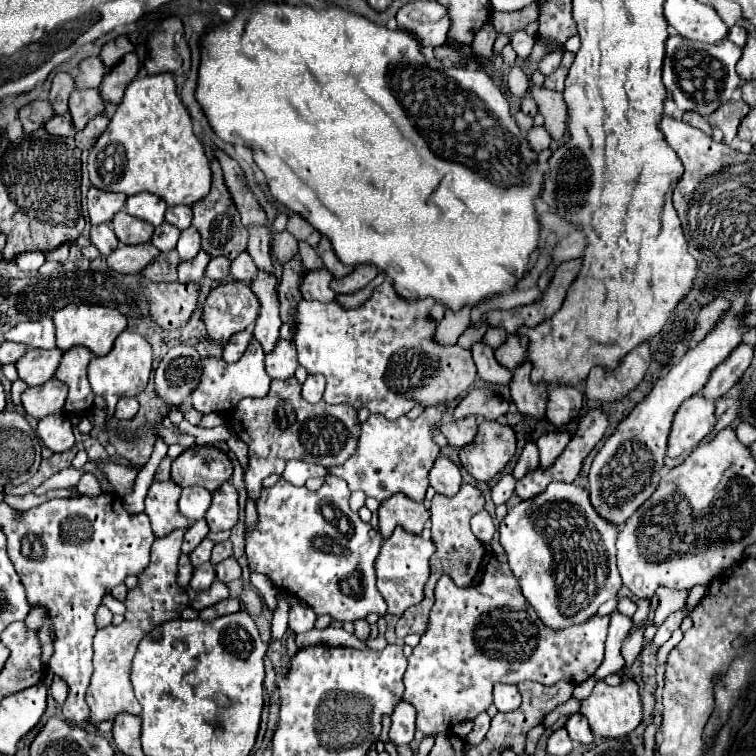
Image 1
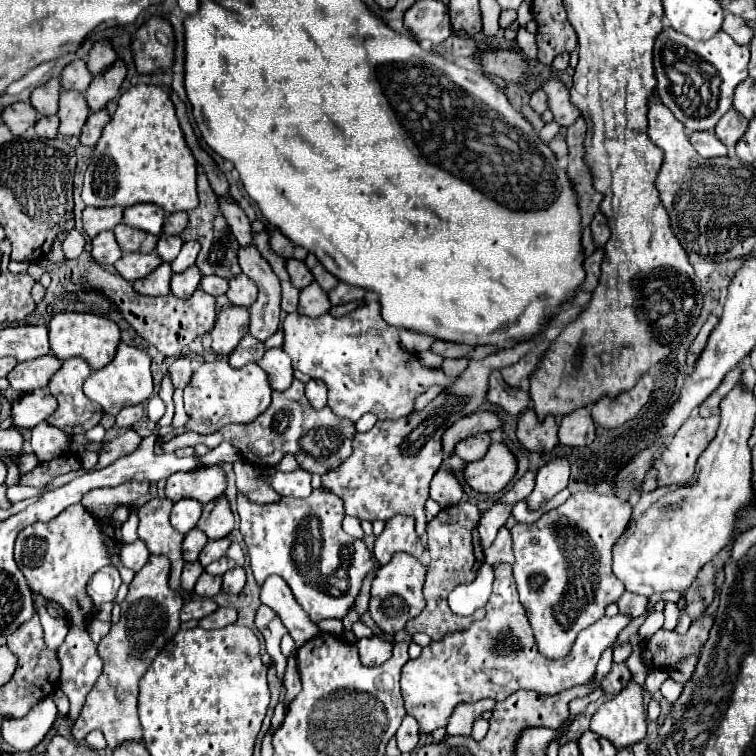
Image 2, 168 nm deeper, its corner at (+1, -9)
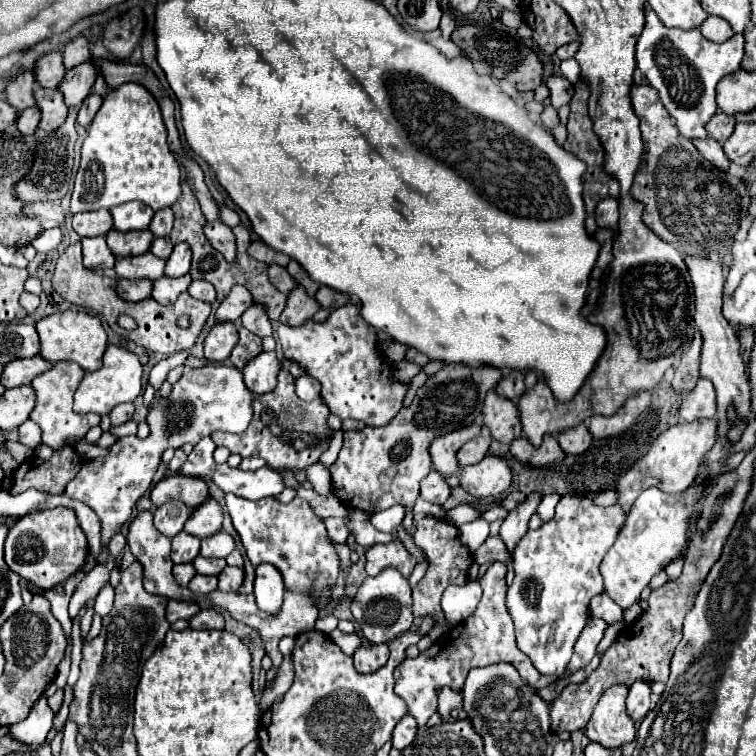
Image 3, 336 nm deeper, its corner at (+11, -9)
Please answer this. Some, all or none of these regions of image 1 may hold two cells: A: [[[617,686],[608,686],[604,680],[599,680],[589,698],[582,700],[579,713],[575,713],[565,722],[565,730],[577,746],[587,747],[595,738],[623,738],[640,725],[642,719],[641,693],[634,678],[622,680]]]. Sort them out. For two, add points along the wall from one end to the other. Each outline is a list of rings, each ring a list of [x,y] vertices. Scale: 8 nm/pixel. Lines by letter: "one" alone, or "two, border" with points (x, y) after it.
A: two, border (579, 713), (585, 718), (590, 732), (595, 737)

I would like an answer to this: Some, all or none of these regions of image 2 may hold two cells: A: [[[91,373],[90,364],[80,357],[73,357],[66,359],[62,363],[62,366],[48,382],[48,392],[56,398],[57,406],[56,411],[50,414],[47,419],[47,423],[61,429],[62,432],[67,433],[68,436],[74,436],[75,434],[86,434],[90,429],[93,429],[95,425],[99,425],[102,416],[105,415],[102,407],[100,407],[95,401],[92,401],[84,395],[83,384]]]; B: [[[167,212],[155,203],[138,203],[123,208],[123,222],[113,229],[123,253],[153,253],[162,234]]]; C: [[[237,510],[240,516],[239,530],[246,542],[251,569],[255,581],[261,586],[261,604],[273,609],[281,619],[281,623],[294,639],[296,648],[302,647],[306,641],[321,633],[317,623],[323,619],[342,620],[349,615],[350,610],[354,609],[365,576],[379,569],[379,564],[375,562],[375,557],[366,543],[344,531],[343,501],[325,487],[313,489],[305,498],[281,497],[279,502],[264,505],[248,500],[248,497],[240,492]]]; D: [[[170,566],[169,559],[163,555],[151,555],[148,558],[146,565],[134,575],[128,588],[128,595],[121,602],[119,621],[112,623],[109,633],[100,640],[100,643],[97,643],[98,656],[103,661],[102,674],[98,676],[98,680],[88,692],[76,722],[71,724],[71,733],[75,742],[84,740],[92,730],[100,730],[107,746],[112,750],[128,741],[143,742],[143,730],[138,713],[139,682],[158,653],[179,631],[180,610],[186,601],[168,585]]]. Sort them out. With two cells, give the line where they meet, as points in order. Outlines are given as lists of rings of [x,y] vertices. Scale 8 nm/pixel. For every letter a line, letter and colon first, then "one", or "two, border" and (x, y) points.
A: one
B: two, border (122, 222), (140, 229), (158, 235)
C: two, border (260, 585), (269, 576), (277, 574), (290, 589), (297, 604), (316, 624)
D: one

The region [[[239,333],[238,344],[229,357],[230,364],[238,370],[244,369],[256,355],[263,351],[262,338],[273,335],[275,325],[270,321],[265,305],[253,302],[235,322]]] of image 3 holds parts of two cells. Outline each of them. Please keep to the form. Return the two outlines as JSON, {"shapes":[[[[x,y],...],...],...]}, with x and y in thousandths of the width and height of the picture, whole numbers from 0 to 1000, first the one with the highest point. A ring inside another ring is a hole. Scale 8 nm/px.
{"shapes":[[[[335,399],[316,421],[316,427],[329,440],[340,443],[340,446],[351,447],[361,443],[361,435],[364,430],[357,425],[352,413],[351,403]]],[[[311,426],[311,431],[316,440],[316,450],[315,455],[307,462],[303,475],[307,484],[320,489],[329,478],[348,464],[347,447],[329,440],[328,435],[323,434],[316,426]]]]}

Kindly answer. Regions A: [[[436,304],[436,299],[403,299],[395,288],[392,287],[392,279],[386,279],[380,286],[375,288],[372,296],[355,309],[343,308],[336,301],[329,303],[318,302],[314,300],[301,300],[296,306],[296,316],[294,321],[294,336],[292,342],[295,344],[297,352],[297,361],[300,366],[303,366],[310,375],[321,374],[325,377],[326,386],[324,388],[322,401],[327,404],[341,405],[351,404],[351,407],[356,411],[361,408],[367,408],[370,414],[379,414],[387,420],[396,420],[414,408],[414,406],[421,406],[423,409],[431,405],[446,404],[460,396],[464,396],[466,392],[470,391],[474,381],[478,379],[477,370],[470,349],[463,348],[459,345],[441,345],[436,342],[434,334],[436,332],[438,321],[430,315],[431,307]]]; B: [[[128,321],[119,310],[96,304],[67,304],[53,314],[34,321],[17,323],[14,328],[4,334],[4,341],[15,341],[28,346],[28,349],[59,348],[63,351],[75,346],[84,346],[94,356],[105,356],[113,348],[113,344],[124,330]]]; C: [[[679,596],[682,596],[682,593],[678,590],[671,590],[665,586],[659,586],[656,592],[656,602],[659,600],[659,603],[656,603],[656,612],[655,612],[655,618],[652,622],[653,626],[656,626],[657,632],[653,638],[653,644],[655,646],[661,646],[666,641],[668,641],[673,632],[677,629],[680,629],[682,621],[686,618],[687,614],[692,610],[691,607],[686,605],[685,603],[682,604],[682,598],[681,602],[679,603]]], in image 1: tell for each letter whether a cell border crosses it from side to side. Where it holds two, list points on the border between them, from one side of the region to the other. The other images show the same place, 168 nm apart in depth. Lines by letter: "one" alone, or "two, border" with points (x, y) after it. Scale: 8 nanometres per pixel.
A: one
B: two, border (52, 317), (55, 328), (56, 347)
C: two, border (682, 604), (679, 609), (673, 611), (656, 627)

